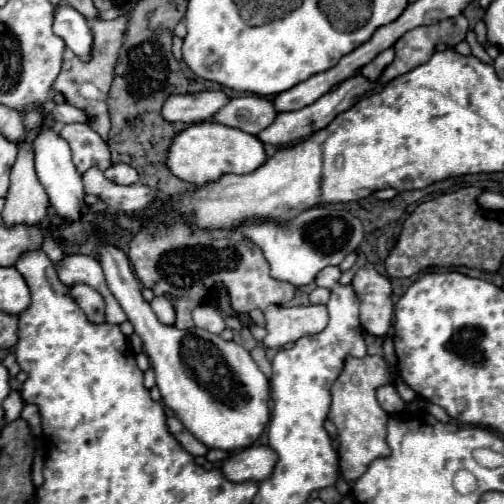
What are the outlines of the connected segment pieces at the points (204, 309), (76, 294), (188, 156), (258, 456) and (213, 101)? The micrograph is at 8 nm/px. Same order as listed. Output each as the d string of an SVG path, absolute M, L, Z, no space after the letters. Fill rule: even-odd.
M198 305L192 311L192 317L194 317L194 325L200 329L206 329L212 333L222 333L226 329L226 323L224 323L220 311L212 305Z
M74 285L70 289L70 295L76 299L80 309L88 315L88 319L92 319L92 323L104 323L104 299L96 289Z
M198 123L184 131L180 131L168 151L168 167L170 171L188 183L194 183L198 187L208 185L212 181L218 181L226 173L234 175L246 175L256 171L266 163L266 151L258 137L248 135L240 129L226 127L220 123Z
M256 445L250 449L242 449L234 453L230 459L222 463L222 473L226 479L234 483L252 481L258 483L272 473L276 463L276 455L266 445Z
M202 91L192 95L170 95L162 107L162 117L170 123L198 123L210 119L228 103L222 91Z

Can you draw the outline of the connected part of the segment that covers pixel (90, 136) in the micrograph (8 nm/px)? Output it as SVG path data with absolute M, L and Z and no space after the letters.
M86 123L64 125L60 137L70 145L74 165L80 175L86 173L90 167L106 171L112 165L108 143L96 131L92 131L90 125Z

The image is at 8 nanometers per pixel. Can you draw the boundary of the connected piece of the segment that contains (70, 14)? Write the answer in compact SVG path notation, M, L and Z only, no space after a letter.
M56 7L54 17L54 33L60 35L68 49L72 49L80 61L92 59L92 31L86 23L86 19L74 9L74 7Z

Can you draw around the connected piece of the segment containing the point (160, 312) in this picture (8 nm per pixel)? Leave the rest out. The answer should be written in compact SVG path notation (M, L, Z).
M154 297L154 301L150 305L152 305L156 317L160 319L160 323L164 323L164 325L176 323L176 307L168 297Z

